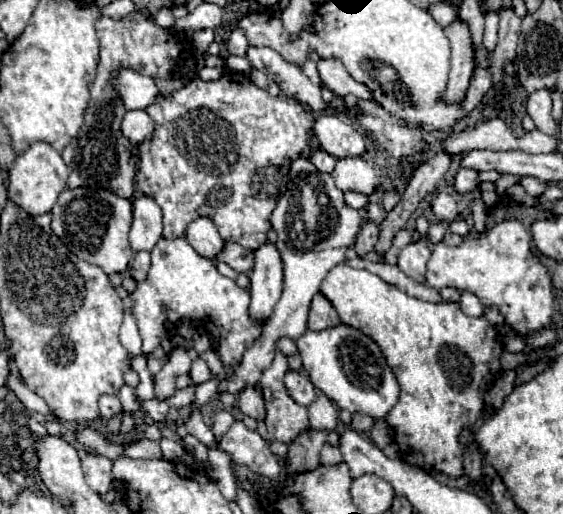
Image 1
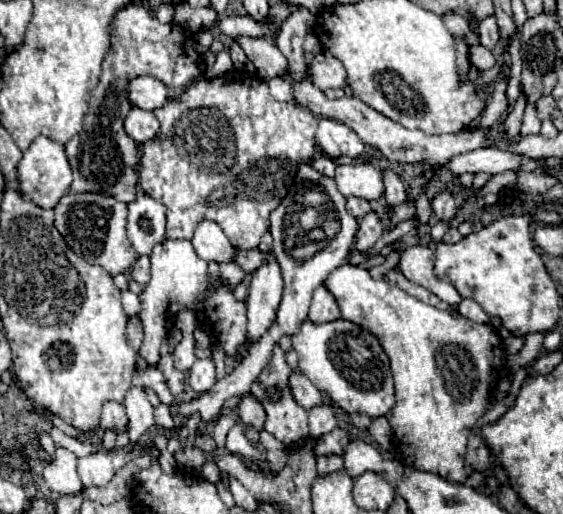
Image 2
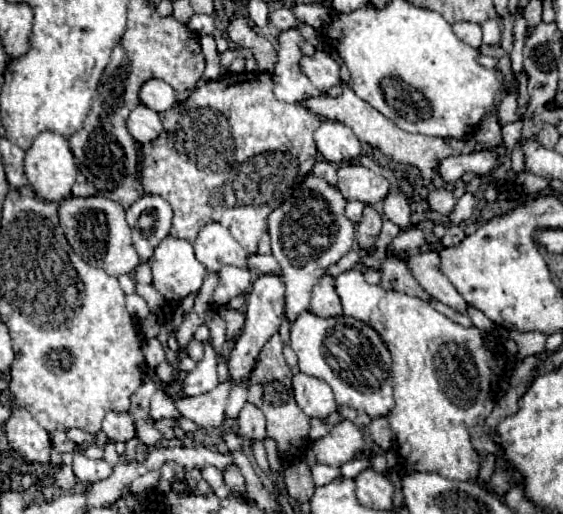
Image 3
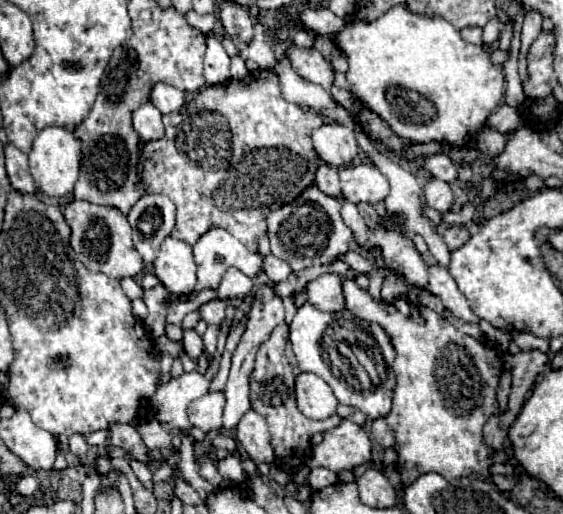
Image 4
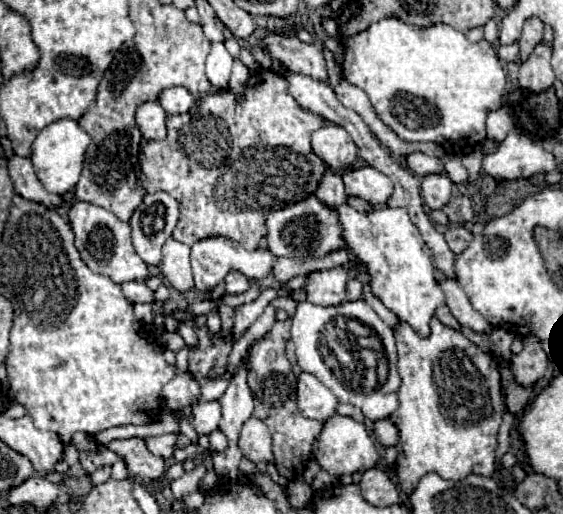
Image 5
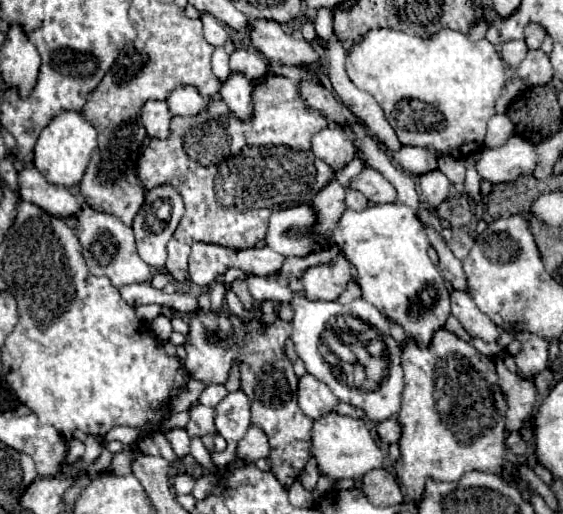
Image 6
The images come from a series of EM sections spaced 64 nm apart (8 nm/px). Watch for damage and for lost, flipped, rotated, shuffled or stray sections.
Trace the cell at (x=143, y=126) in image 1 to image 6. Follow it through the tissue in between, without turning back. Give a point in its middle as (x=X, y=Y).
(x=156, y=115)

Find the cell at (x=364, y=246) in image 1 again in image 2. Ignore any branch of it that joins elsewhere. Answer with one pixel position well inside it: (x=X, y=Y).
(x=370, y=231)

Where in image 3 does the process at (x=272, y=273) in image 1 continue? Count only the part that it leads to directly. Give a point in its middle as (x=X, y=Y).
(x=266, y=304)

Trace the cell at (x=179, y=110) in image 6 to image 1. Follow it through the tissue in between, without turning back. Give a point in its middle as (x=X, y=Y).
(x=138, y=92)

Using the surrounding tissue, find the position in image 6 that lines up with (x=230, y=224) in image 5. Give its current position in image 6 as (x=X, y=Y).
(x=230, y=224)

